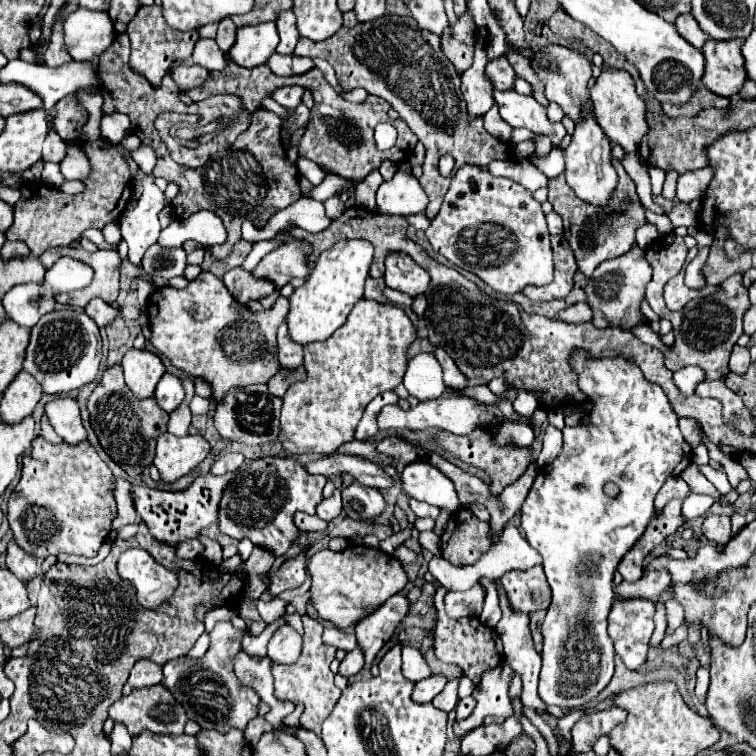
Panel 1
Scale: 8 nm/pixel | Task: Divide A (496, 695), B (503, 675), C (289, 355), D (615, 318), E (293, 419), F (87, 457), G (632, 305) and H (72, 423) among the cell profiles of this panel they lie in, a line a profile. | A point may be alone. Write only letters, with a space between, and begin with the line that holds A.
A B
C
D G
E
F
H

